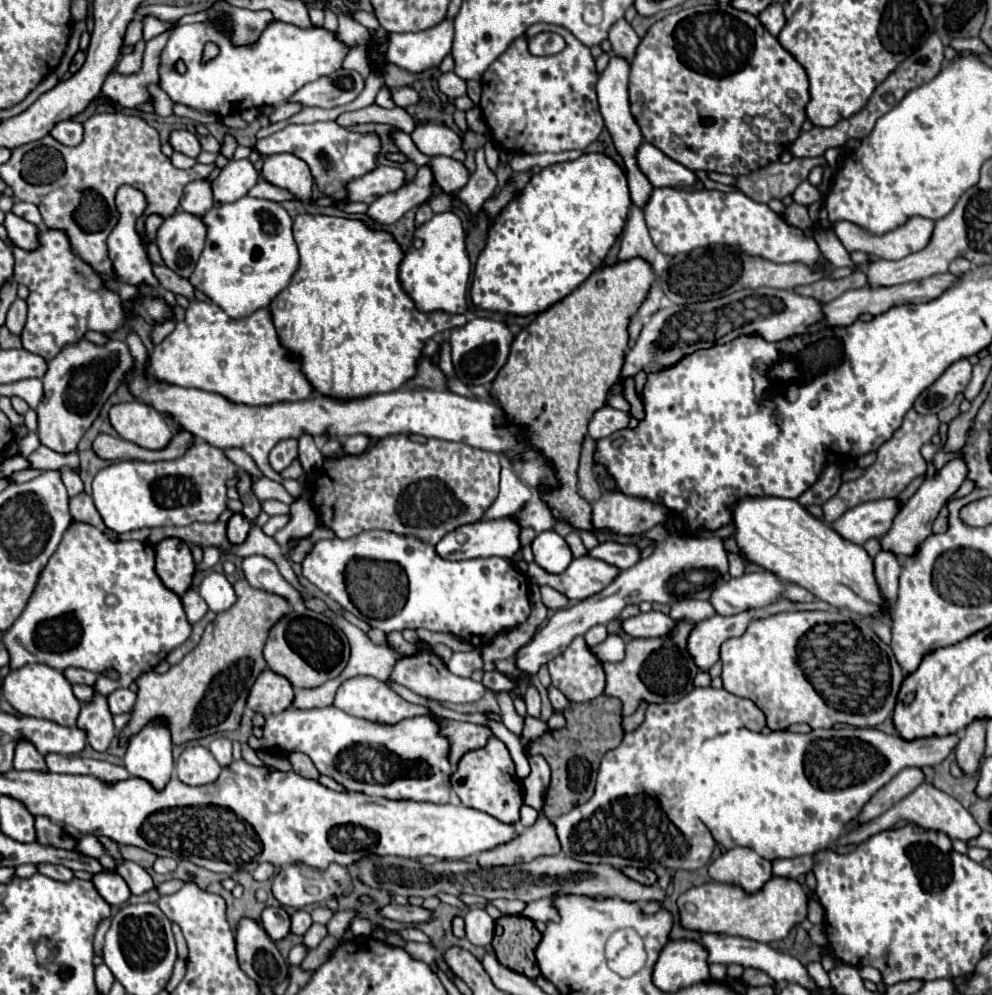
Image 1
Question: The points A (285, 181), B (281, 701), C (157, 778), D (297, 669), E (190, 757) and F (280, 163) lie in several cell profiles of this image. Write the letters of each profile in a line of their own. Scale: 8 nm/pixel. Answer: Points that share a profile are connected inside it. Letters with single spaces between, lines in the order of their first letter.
A F
B
C
D
E

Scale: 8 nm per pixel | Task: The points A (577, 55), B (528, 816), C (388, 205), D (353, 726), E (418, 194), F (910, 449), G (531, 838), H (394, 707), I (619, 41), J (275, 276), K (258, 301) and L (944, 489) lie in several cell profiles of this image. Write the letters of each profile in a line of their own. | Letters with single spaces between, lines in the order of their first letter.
A
B
C E
D
F
G
H
I
J K
L

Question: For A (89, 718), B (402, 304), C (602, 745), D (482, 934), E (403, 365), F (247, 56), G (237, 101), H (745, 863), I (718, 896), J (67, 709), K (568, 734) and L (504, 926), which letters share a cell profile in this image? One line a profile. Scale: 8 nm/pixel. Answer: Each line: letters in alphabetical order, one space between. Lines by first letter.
A
B E
C K
D
F G
H
I
J
L

